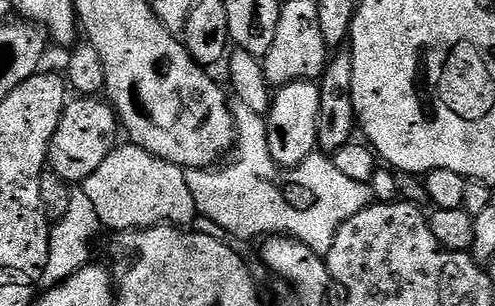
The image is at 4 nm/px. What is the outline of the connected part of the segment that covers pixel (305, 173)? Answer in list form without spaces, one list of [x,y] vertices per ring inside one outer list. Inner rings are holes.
[[[238,105],[234,109],[234,131],[236,134],[236,148],[232,153],[234,161],[227,160],[217,167],[208,169],[185,170],[188,189],[192,191],[199,214],[202,217],[206,216],[216,228],[223,229],[234,237],[261,238],[263,235],[295,237],[300,243],[312,247],[312,251],[325,255],[329,253],[336,239],[336,231],[340,231],[340,227],[344,227],[344,223],[348,223],[352,215],[360,215],[360,211],[364,211],[364,207],[368,207],[374,201],[374,193],[370,190],[369,184],[356,183],[356,179],[348,179],[348,175],[343,175],[334,160],[325,152],[315,151],[295,169],[283,169],[276,164],[268,151],[263,114],[248,111],[248,107]]]

